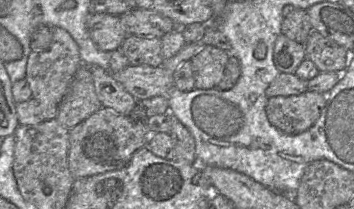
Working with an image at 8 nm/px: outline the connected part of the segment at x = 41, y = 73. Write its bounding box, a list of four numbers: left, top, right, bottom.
[25,28,82,120]

